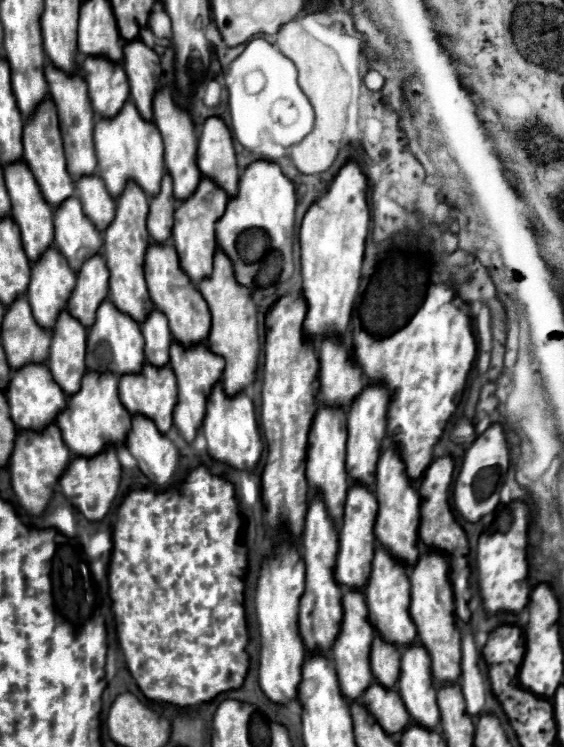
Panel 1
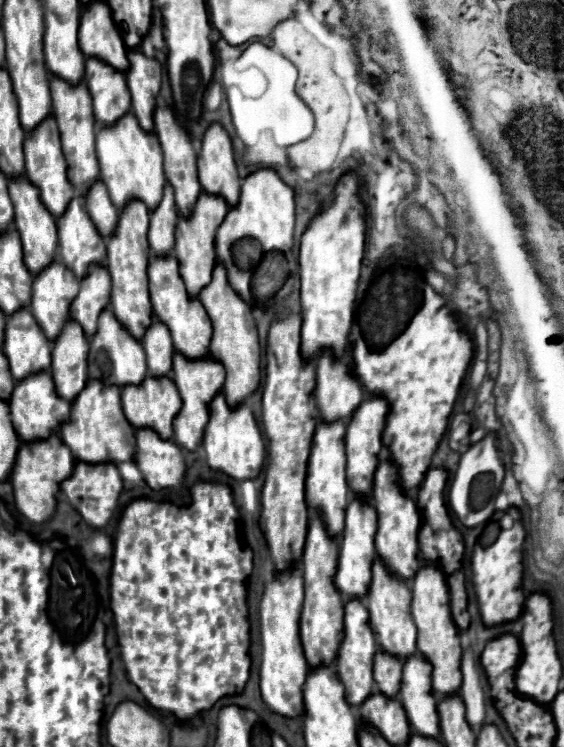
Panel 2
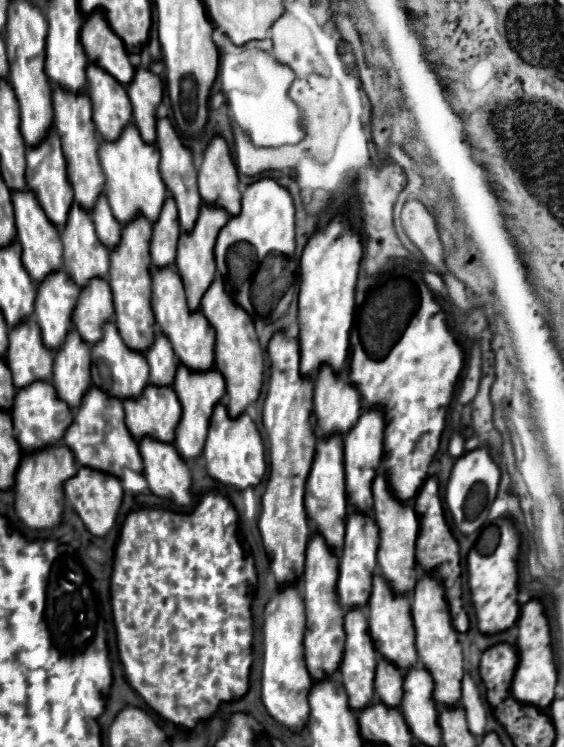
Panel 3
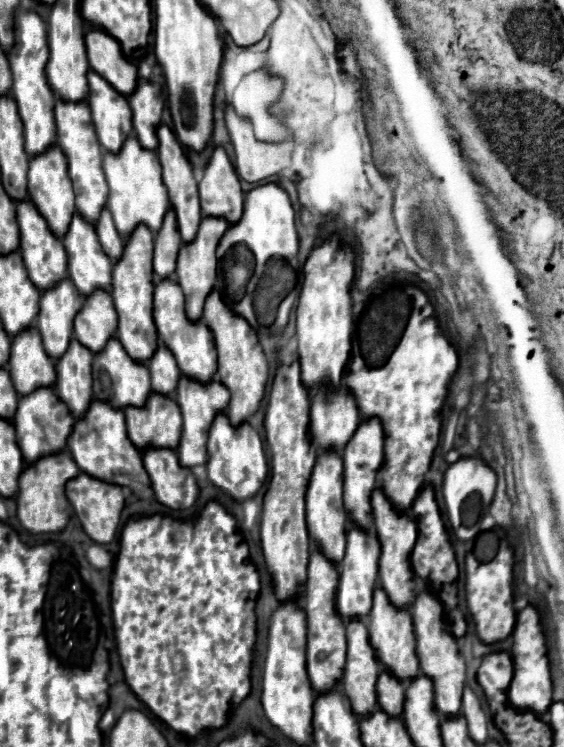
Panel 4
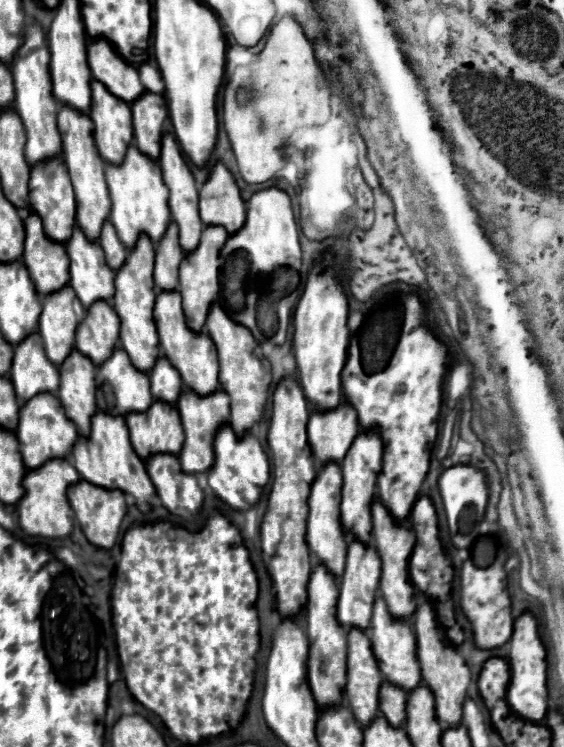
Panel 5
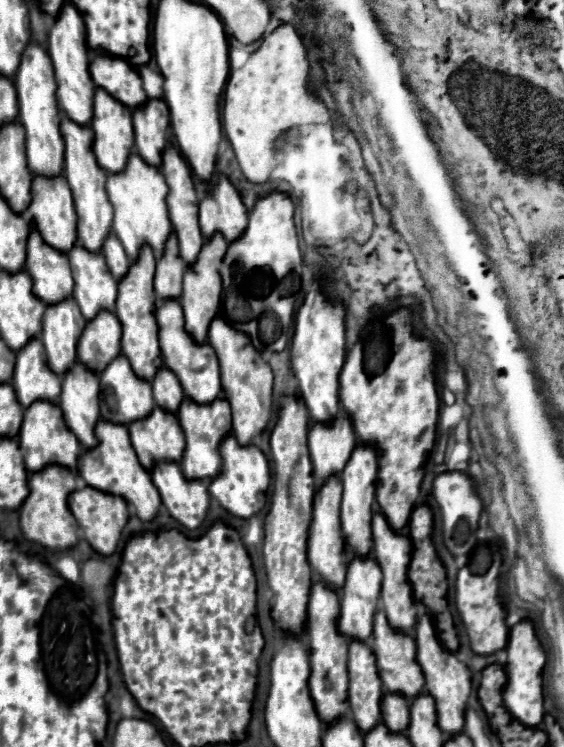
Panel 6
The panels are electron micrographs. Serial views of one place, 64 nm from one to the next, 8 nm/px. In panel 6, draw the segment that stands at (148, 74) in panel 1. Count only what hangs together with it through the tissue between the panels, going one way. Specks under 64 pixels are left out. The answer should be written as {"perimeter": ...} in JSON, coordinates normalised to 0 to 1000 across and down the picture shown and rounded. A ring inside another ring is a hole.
{"perimeter":[[[266,131],[248,150],[234,150],[241,203],[270,222],[287,220],[298,161],[298,142],[287,131]]]}

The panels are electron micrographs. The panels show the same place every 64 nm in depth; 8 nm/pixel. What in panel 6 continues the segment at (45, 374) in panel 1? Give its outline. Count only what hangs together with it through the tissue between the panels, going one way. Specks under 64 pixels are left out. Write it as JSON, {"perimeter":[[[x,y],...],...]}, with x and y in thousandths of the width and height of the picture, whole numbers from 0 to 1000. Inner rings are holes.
{"perimeter":[[[57,541],[57,546],[43,549],[35,584],[32,584],[35,605],[43,610],[43,621],[50,632],[67,632],[89,618],[103,618],[106,624],[121,624],[135,629],[135,613],[145,605],[138,586],[113,565],[113,554],[103,541]]]}

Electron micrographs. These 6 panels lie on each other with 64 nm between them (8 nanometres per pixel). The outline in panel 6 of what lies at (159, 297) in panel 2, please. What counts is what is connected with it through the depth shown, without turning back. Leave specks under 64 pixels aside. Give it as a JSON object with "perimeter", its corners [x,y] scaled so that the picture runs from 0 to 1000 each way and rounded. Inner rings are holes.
{"perimeter":[[[287,402],[277,412],[277,431],[280,431],[280,447],[284,447],[287,482],[316,503],[316,509],[326,519],[326,527],[351,541],[376,538],[379,533],[387,533],[394,525],[394,511],[390,511],[390,493],[387,493],[383,471],[369,458],[351,461],[330,444],[319,402]]]}

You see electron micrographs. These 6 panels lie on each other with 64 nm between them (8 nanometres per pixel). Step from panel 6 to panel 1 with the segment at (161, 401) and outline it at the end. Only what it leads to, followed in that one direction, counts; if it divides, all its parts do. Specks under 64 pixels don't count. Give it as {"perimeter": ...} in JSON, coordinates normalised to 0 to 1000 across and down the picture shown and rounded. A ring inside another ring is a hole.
{"perimeter":[[[273,410],[270,418],[262,420],[262,428],[255,428],[252,434],[252,450],[255,450],[255,471],[259,479],[277,487],[277,490],[291,490],[301,482],[301,439],[298,439],[298,428],[291,428],[291,420]]]}

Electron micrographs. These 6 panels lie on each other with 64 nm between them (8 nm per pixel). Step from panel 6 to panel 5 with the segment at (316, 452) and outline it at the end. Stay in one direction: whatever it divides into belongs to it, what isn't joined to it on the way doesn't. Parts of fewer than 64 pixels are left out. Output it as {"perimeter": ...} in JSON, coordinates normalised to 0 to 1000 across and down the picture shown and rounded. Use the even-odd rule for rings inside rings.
{"perimeter":[[[613,535],[589,552],[553,549],[546,562],[546,594],[560,610],[560,624],[574,624],[582,616],[603,621],[635,576],[631,549]]]}

